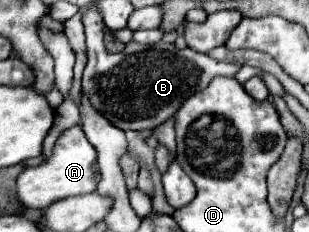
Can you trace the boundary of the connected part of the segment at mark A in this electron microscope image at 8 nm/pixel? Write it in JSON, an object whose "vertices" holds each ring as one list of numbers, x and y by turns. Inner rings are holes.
{"vertices":[[74,125,58,137,50,159,46,159,38,167,26,167,18,175,16,193,18,193,18,199,24,209,42,209,64,197,92,193,96,189,96,185,98,185,98,165,96,165,94,147,86,141,82,127]]}

